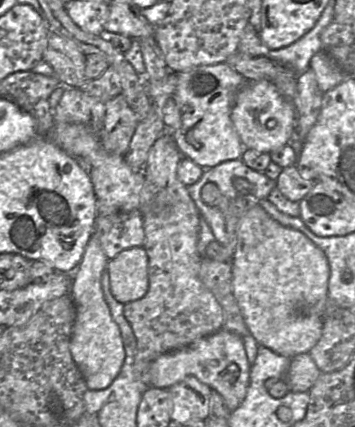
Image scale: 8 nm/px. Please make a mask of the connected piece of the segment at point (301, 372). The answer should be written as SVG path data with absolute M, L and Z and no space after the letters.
M308 353L293 356L290 367L284 377L289 392L309 391L321 372Z

